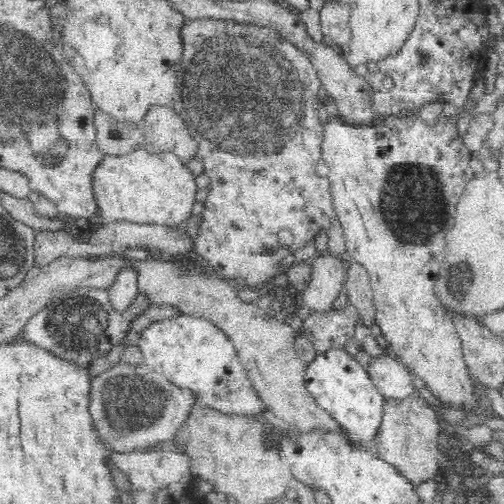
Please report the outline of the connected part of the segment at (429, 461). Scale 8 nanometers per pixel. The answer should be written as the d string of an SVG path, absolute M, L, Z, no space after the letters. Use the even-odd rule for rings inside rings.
M415 393L402 399L386 399L382 419L373 437L376 443L375 454L393 464L414 485L422 483L441 472L438 441L443 425L441 416Z

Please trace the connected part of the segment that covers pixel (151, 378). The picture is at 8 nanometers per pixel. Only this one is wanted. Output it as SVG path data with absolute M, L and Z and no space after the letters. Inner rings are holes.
M117 364L91 378L90 415L94 418L99 439L109 450L140 451L158 442L176 438L184 421L188 420L192 410L199 404L200 398L195 396L192 388L182 389L151 370L134 370L134 386L130 386L130 382L132 376L124 374Z

